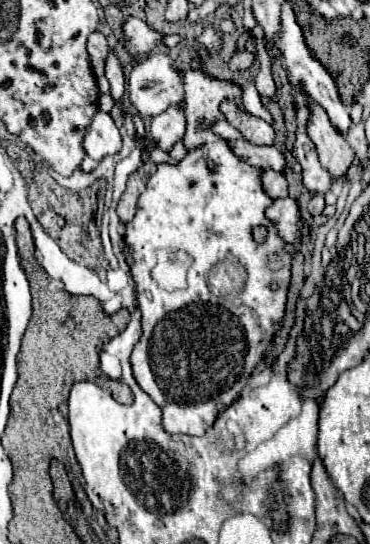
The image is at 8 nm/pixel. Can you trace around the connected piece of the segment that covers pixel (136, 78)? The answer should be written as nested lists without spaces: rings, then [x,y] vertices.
[[[149,54],[145,60],[137,62],[127,74],[127,90],[129,100],[137,108],[141,116],[157,116],[167,110],[171,104],[179,104],[183,100],[183,78],[181,72],[173,66],[169,54]]]

